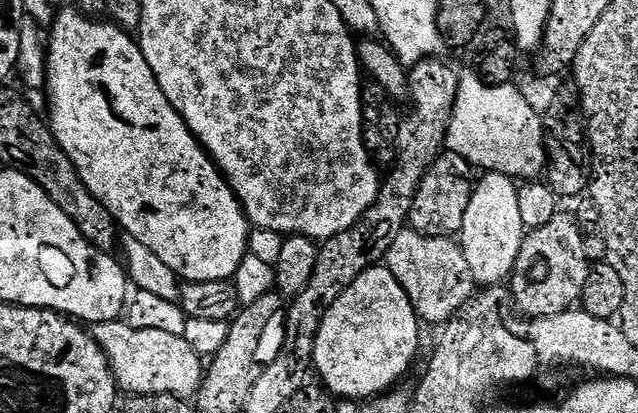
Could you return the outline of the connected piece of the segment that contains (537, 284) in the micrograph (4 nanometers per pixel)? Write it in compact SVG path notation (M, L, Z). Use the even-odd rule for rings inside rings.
M557 212L548 224L537 230L528 230L520 249L521 259L548 258L548 275L545 278L527 278L516 272L511 275L510 289L512 301L516 309L525 318L545 318L558 316L562 312L573 309L582 296L582 288L586 288L586 276L590 263L584 247L584 231L579 221L564 212Z

